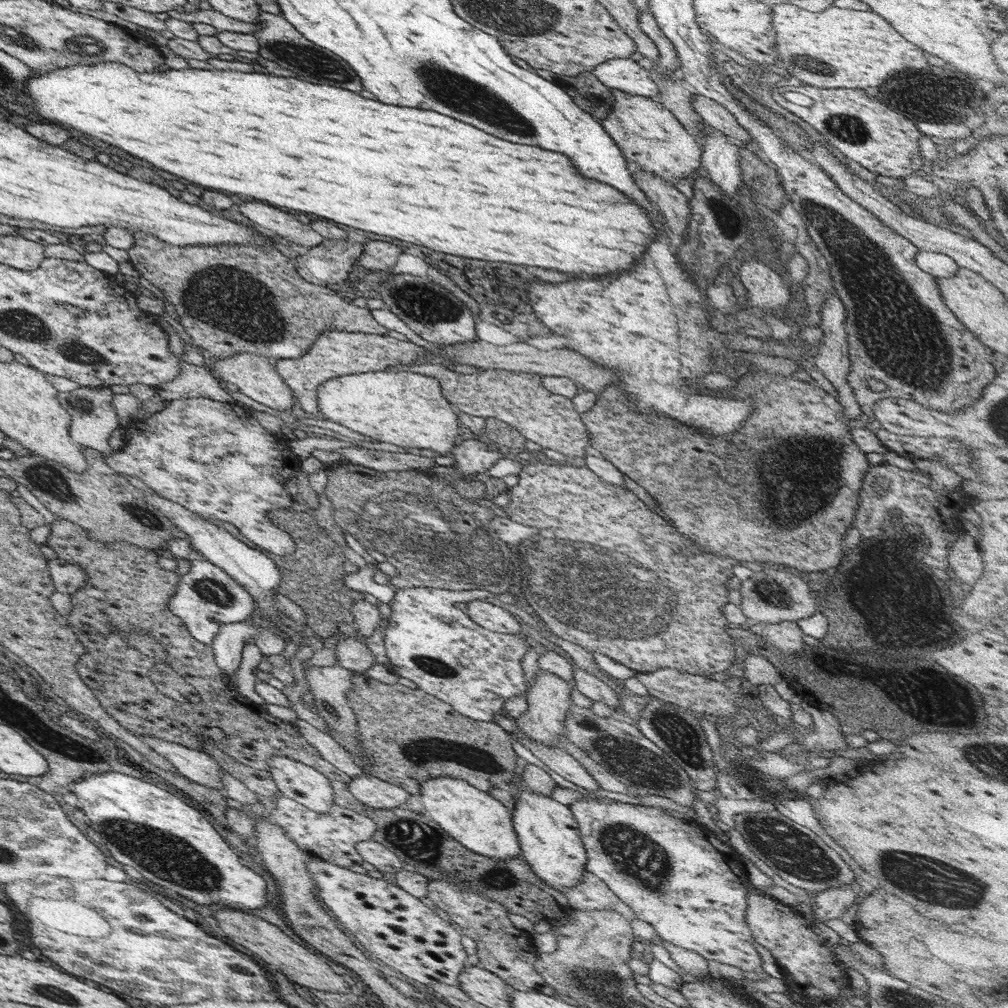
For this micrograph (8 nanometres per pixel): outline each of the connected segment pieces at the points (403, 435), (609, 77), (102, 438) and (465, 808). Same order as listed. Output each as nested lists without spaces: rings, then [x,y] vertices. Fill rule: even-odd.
[[[391,371],[352,374],[320,384],[317,394],[319,411],[326,416],[326,419],[332,420],[336,424],[342,424],[354,432],[360,432],[364,436],[369,436],[390,448],[401,450],[428,448],[441,455],[452,456],[453,448],[461,439],[458,436],[460,434],[458,415],[454,414],[452,404],[445,398],[440,381],[432,376]]]
[[[614,58],[596,66],[592,74],[611,90],[657,98],[660,92],[648,69],[631,58]]]
[[[82,386],[70,392],[58,392],[57,396],[57,400],[70,414],[71,426],[69,428],[69,433],[73,442],[77,443],[79,446],[93,448],[102,453],[105,457],[114,452],[108,440],[110,436],[112,436],[112,432],[120,426],[120,420],[112,404],[113,396],[114,392],[112,392],[110,387],[106,386]],[[92,398],[106,398],[106,402],[102,402],[104,408],[91,410],[91,405],[88,404],[86,400],[92,400]]]
[[[450,776],[426,778],[426,782],[420,784],[420,795],[414,801],[449,836],[476,854],[496,860],[510,860],[522,853],[512,812],[490,793],[478,790],[466,781]]]

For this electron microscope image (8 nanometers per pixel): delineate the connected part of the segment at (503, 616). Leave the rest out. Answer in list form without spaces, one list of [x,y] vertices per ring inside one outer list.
[[[481,600],[467,603],[468,617],[476,624],[502,634],[516,634],[522,630],[520,619],[500,606]]]

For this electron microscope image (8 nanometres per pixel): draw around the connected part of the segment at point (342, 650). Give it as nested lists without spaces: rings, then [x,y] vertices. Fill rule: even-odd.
[[[357,631],[357,637],[347,636],[338,641],[334,647],[337,655],[337,667],[349,671],[366,672],[376,664],[376,656],[367,646],[366,636]]]

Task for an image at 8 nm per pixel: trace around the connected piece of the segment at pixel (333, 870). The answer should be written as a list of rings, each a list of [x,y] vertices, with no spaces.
[[[312,855],[308,870],[322,902],[377,960],[382,960],[418,983],[433,981],[438,985],[460,987],[458,976],[466,967],[467,953],[460,941],[462,934],[459,927],[443,920],[421,899],[384,880],[356,874],[348,867]]]

